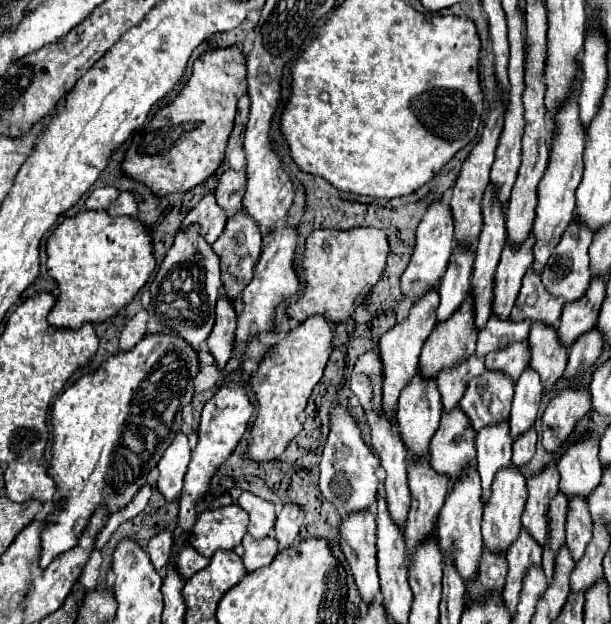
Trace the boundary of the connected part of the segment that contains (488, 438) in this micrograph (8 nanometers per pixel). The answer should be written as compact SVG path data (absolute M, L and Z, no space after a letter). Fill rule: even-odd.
M500 421L500 423L494 423L494 425L488 425L488 427L482 427L478 433L476 433L476 451L478 451L478 457L476 457L476 469L480 473L480 479L482 479L482 497L486 501L486 497L490 495L490 485L492 485L492 479L494 479L494 473L502 467L510 467L510 457L512 457L512 437L510 437L510 425L508 421Z

